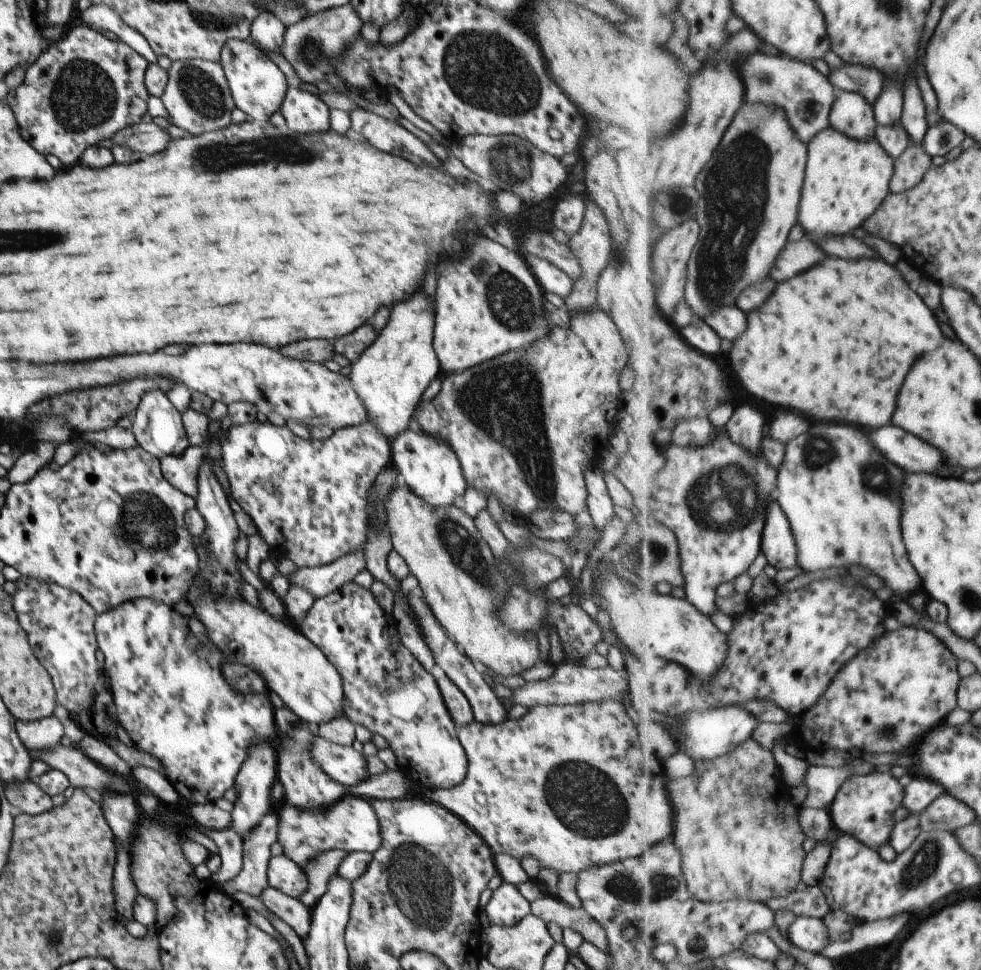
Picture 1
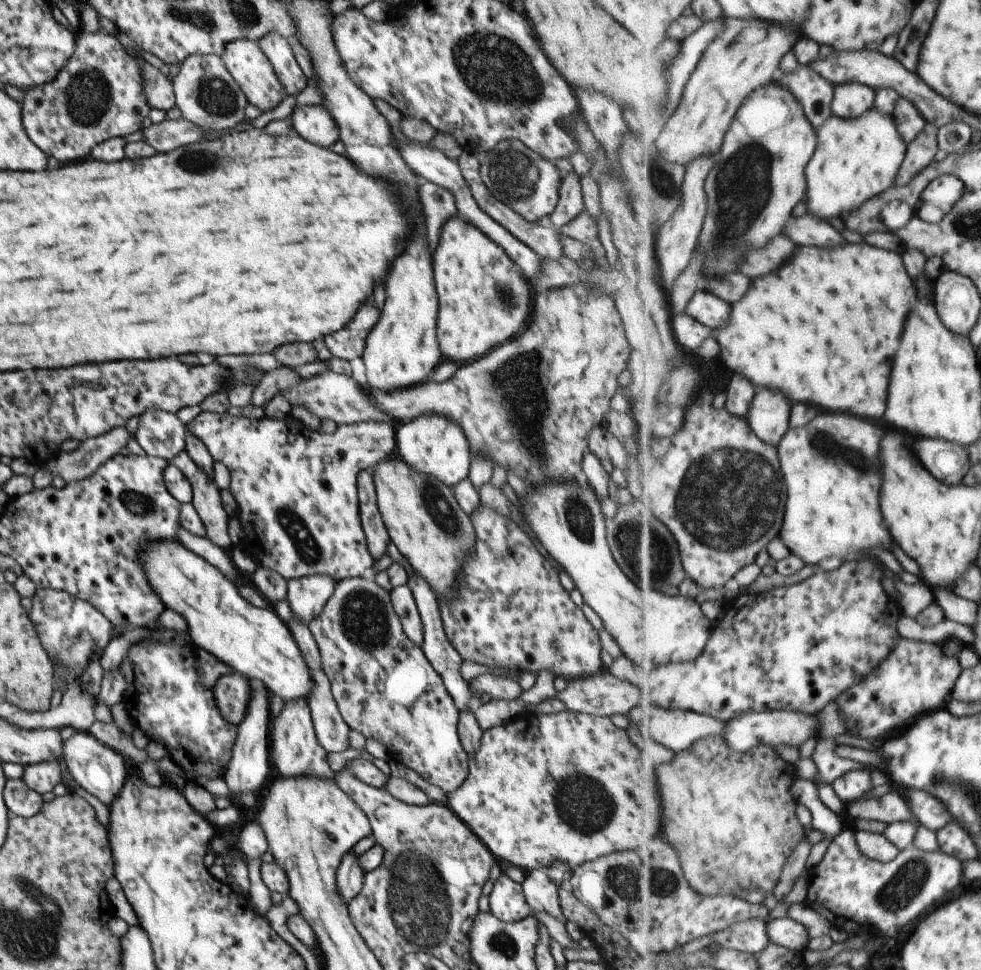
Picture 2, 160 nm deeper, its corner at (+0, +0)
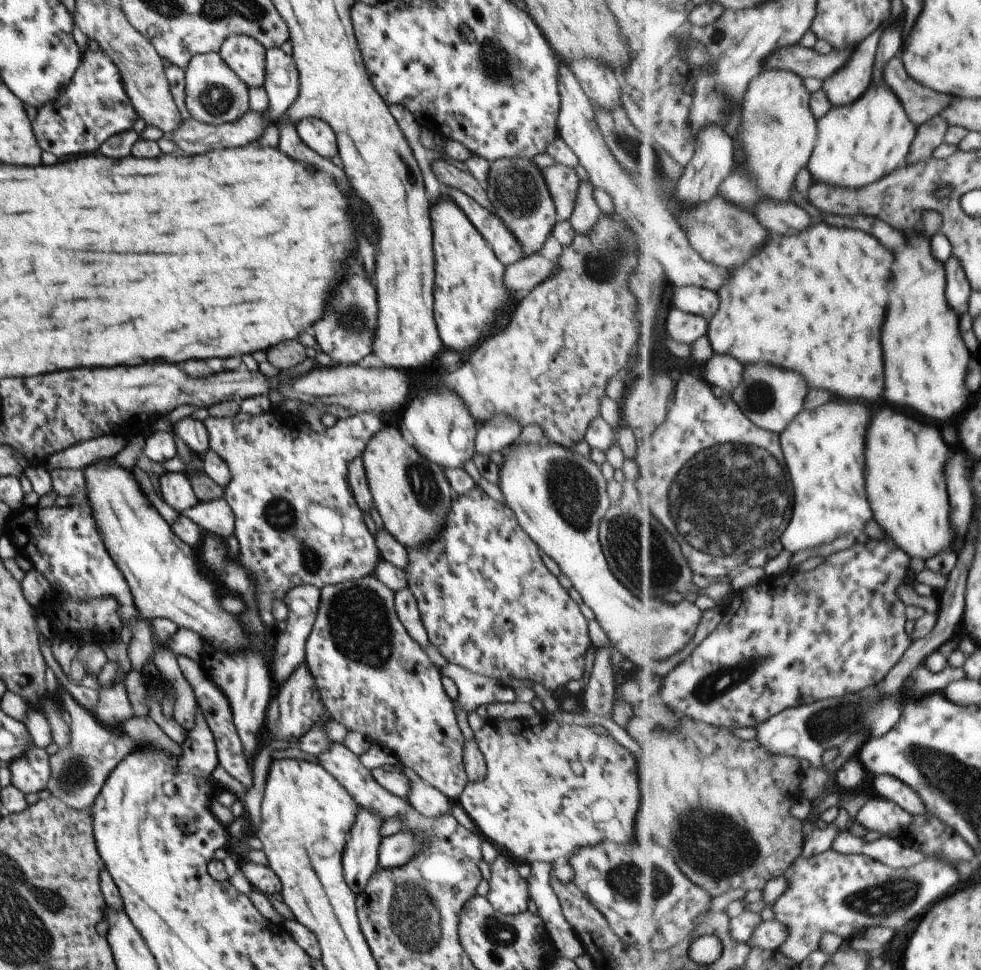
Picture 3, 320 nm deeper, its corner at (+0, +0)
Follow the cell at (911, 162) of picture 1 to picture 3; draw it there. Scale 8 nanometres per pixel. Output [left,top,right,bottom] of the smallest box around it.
[906,115,949,164]

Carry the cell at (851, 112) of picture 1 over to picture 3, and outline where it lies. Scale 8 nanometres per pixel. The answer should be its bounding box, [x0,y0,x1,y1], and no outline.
[822,35,880,106]

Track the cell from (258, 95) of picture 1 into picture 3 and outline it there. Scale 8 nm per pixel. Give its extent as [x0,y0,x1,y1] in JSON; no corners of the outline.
[218,35,265,88]

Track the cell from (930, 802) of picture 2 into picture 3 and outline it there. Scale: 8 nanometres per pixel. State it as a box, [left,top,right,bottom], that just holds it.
[871,775,929,816]

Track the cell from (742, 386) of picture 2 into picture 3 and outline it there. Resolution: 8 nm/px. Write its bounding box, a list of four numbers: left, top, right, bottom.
[703,353,745,395]

